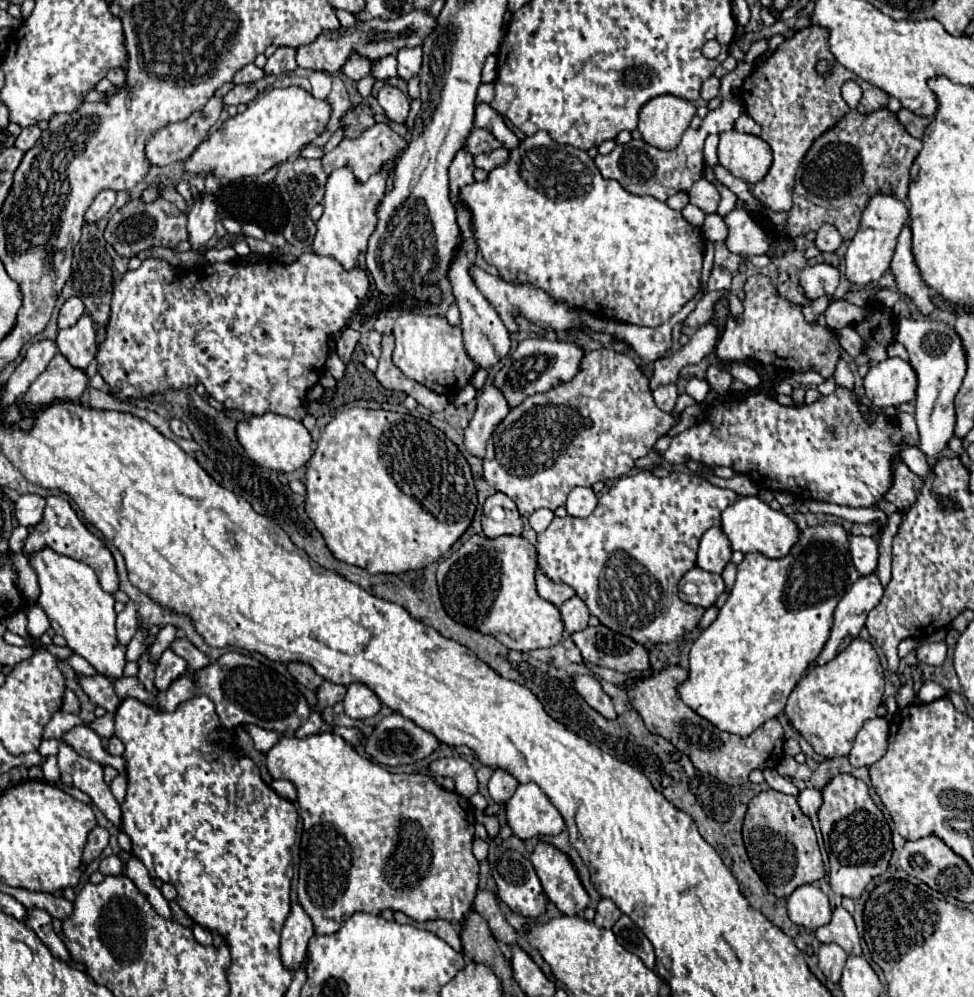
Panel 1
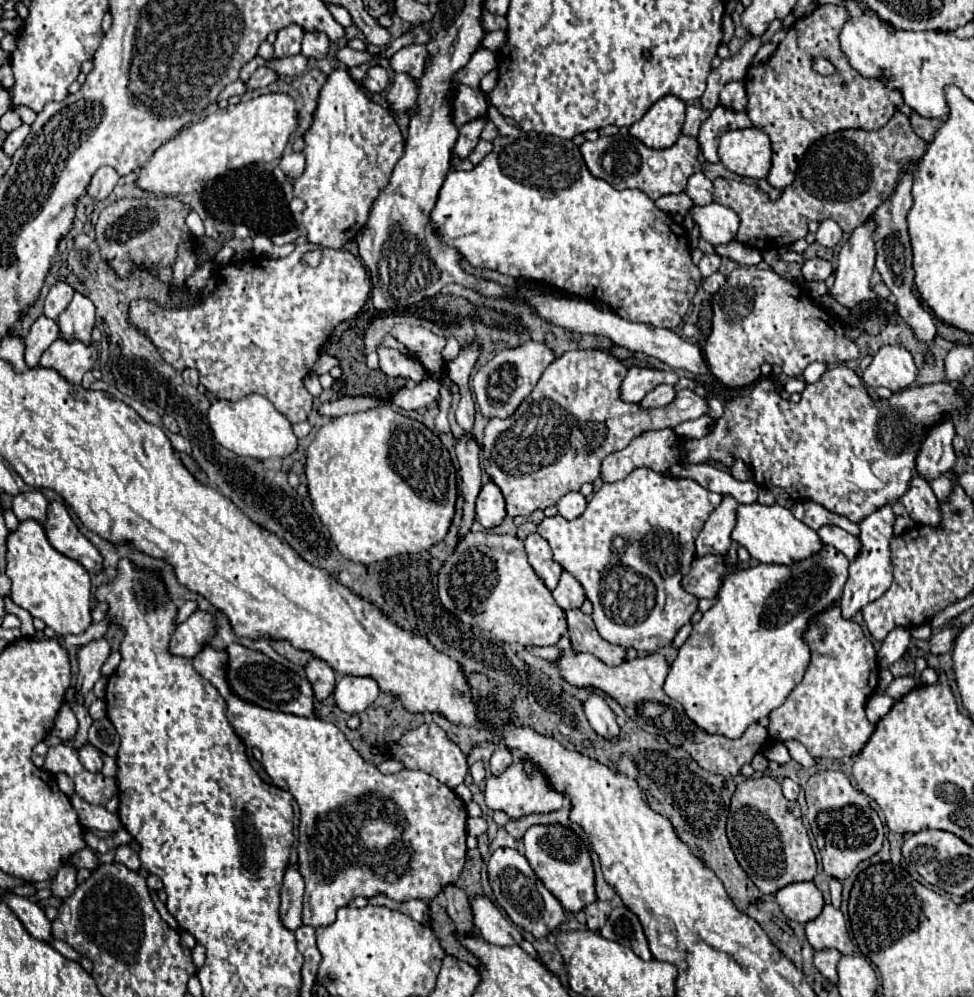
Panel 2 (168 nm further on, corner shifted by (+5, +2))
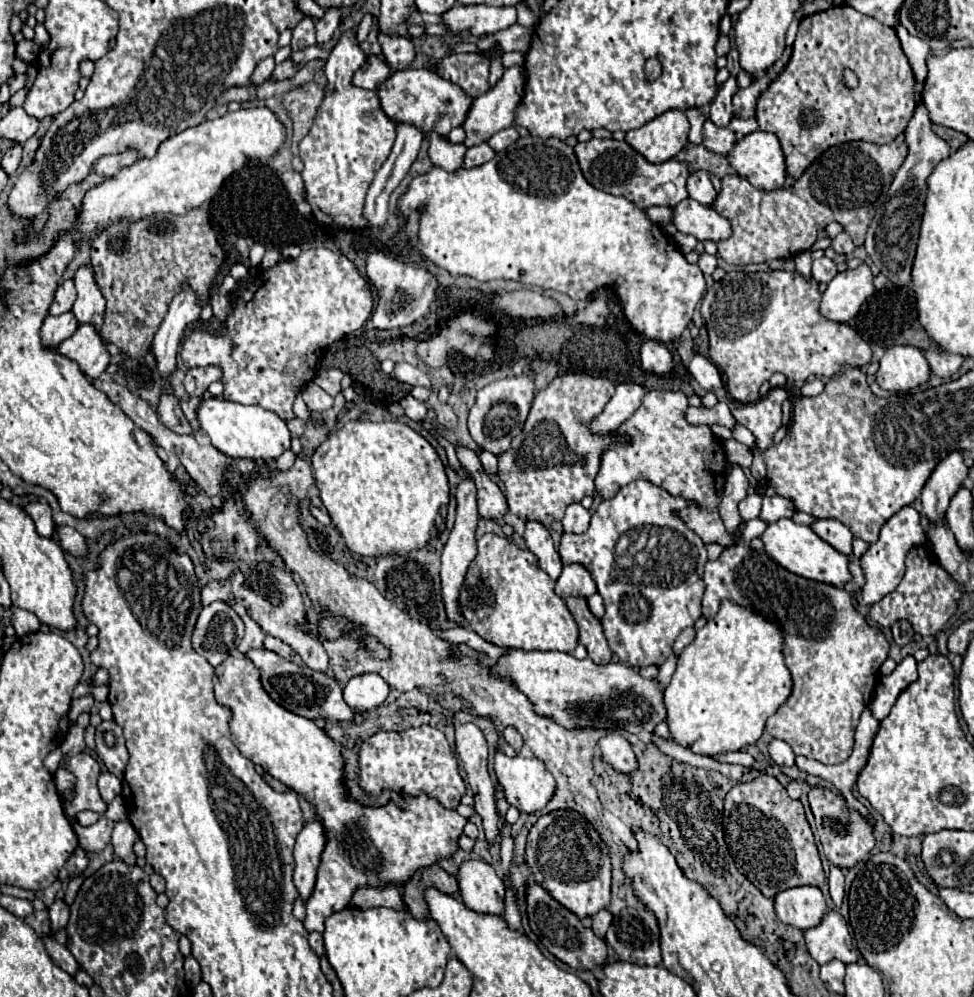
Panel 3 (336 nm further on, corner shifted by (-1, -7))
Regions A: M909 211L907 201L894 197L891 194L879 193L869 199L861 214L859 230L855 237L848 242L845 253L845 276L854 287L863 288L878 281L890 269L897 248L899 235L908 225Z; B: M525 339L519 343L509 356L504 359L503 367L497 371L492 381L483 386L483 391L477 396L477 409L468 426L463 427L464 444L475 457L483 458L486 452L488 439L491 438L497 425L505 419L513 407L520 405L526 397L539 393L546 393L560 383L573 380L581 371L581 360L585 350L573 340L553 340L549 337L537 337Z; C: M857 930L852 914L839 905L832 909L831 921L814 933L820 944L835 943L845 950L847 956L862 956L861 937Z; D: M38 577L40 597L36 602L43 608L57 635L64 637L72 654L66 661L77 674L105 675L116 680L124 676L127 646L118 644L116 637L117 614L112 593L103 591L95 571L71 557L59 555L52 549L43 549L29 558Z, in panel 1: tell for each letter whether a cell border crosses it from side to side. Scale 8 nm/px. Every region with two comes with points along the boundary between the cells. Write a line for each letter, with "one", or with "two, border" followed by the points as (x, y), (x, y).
A: one
B: two, border (492, 380), (503, 393), (511, 408)
C: one
D: two, border (72, 652), (80, 654), (97, 673)

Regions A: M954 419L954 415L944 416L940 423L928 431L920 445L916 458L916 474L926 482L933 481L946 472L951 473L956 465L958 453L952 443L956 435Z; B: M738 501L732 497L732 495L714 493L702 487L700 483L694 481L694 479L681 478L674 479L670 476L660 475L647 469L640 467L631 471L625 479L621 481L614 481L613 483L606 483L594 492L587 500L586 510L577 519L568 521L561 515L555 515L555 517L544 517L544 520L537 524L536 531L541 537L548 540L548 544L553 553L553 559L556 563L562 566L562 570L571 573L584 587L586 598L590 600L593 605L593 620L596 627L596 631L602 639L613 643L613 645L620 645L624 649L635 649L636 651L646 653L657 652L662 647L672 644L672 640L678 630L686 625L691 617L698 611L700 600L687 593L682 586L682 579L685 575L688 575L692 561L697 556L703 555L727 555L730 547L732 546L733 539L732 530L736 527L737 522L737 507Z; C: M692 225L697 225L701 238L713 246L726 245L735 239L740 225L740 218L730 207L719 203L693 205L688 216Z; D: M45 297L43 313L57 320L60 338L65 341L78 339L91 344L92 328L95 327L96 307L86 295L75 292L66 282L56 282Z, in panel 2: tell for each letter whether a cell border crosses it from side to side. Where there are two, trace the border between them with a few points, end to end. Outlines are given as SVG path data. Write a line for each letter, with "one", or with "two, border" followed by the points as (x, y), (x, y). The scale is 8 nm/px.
A: one
B: two, border (723, 494), (721, 500), (709, 514), (695, 538), (694, 545), (697, 555)
C: one
D: two, border (75, 292), (71, 296), (71, 301), (59, 313), (57, 320)

